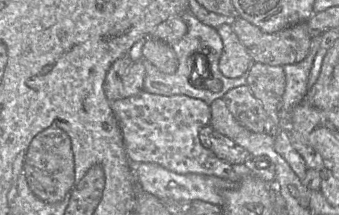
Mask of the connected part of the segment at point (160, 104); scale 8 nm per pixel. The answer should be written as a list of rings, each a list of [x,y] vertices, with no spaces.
[[[142,90],[136,95],[109,102],[130,163],[155,163],[179,174],[195,173],[235,183],[240,181],[232,165],[217,158],[200,143],[200,129],[210,124],[210,106],[204,101],[186,95],[163,96]]]

